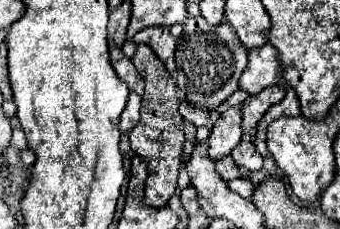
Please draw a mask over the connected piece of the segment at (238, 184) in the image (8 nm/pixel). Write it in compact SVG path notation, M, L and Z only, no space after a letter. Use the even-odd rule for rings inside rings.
M235 178L235 180L229 180L229 182L227 182L227 186L229 186L233 192L237 192L239 196L247 198L247 200L251 200L253 190L255 190L255 186L253 186L249 180L245 180L245 178Z

